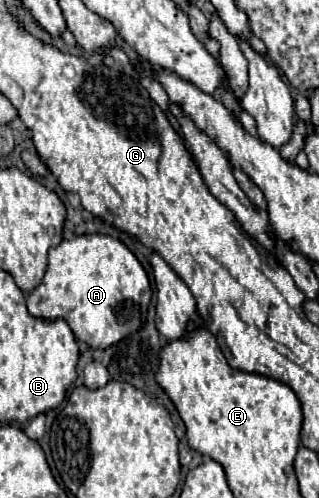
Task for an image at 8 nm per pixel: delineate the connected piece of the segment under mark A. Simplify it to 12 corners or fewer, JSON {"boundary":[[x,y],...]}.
{"boundary":[[83,234],[49,250],[31,316],[109,348],[153,292],[125,244]]}

